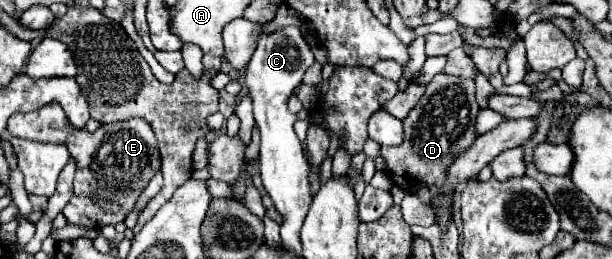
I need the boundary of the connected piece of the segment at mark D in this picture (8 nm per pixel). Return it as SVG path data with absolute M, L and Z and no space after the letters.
M437 74L429 84L425 94L419 98L415 108L403 120L405 140L399 146L381 146L381 158L387 164L387 176L395 186L405 192L419 196L421 202L431 206L435 212L441 206L443 184L447 180L447 170L467 148L477 140L475 118L479 104L475 98L475 82L459 76Z

